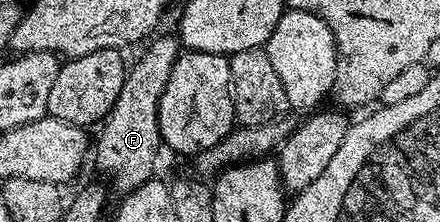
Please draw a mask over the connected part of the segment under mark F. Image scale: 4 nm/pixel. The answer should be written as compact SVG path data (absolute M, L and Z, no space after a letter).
M175 36L160 37L133 65L131 62L124 75L122 91L118 91L112 112L103 122L100 142L94 145L94 161L96 157L97 167L112 173L112 181L121 189L121 194L131 193L153 176L156 156L162 150L158 103L162 91L166 91L166 79L170 79L170 71L181 52L182 46Z

